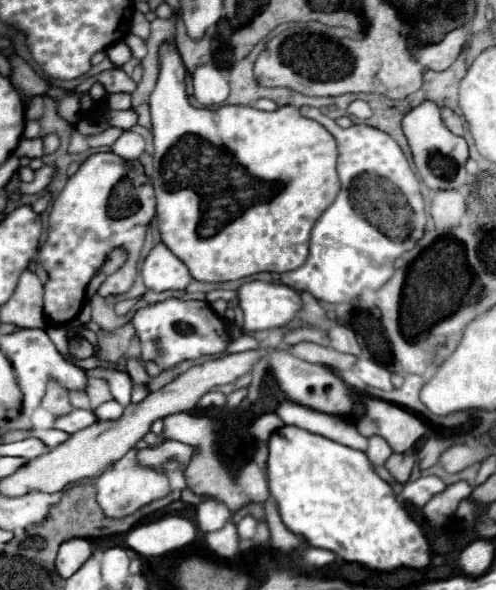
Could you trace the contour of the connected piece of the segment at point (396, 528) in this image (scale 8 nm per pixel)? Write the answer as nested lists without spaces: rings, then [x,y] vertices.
[[[283,425],[269,437],[267,457],[267,481],[269,493],[277,503],[283,523],[297,535],[305,537],[311,547],[335,551],[339,557],[351,563],[361,563],[369,569],[393,571],[397,567],[427,567],[429,545],[419,525],[407,515],[393,495],[389,483],[385,483],[371,467],[363,451],[351,449],[323,435],[309,433],[295,425]]]

